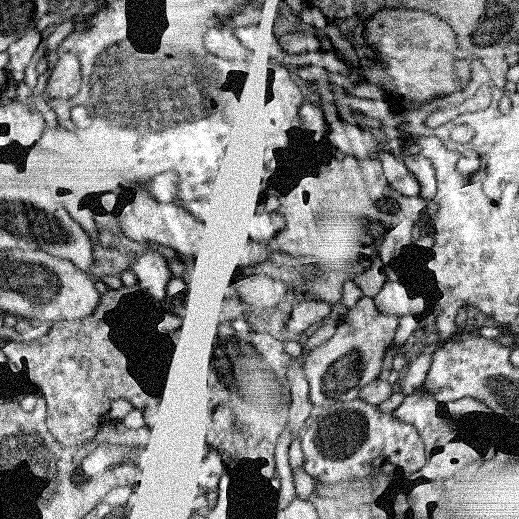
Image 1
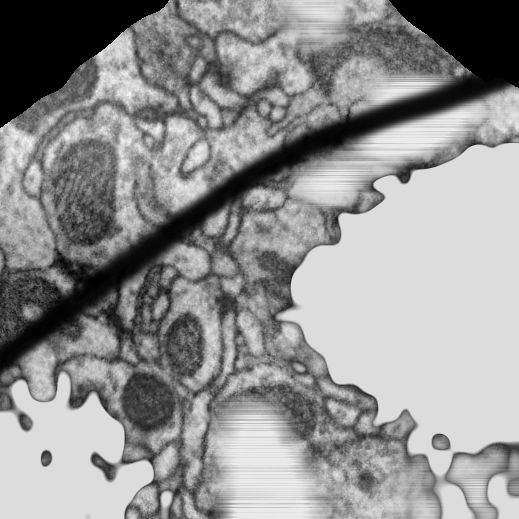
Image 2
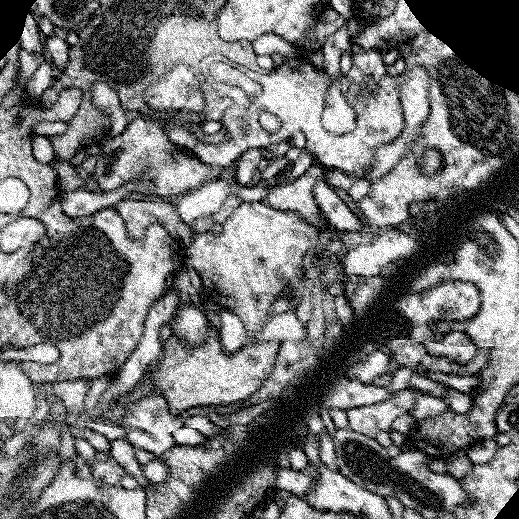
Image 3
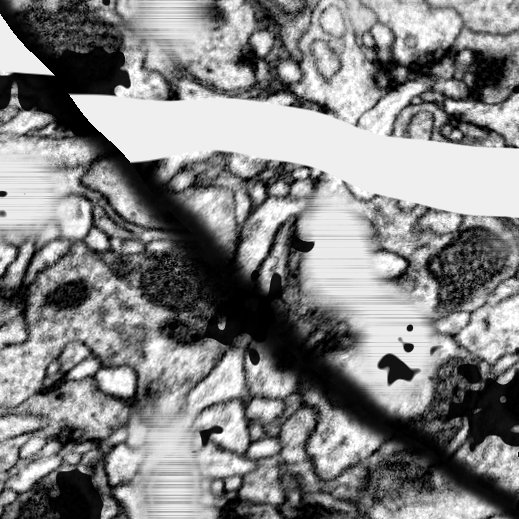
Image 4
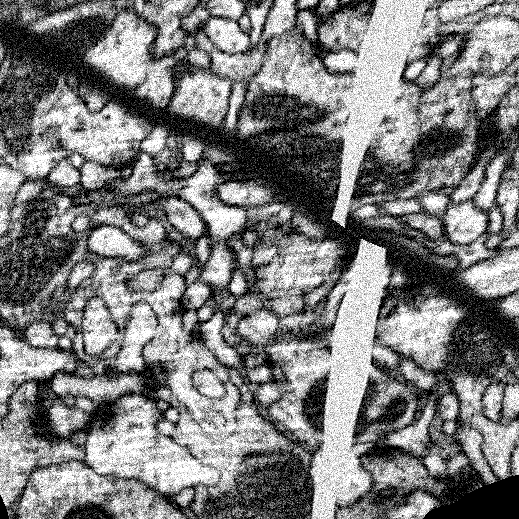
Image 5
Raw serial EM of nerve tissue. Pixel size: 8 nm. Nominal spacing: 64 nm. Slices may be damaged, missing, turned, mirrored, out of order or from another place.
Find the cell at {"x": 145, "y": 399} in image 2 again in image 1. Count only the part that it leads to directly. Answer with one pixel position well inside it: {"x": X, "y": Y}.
{"x": 345, "y": 440}

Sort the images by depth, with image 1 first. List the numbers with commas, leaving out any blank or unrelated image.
1, 2, 3, 4, 5

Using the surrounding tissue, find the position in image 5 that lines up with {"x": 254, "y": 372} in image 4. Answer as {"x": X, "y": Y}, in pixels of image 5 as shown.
{"x": 217, "y": 78}

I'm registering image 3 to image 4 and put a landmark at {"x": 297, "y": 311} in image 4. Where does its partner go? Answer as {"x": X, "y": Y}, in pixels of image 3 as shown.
{"x": 402, "y": 233}

